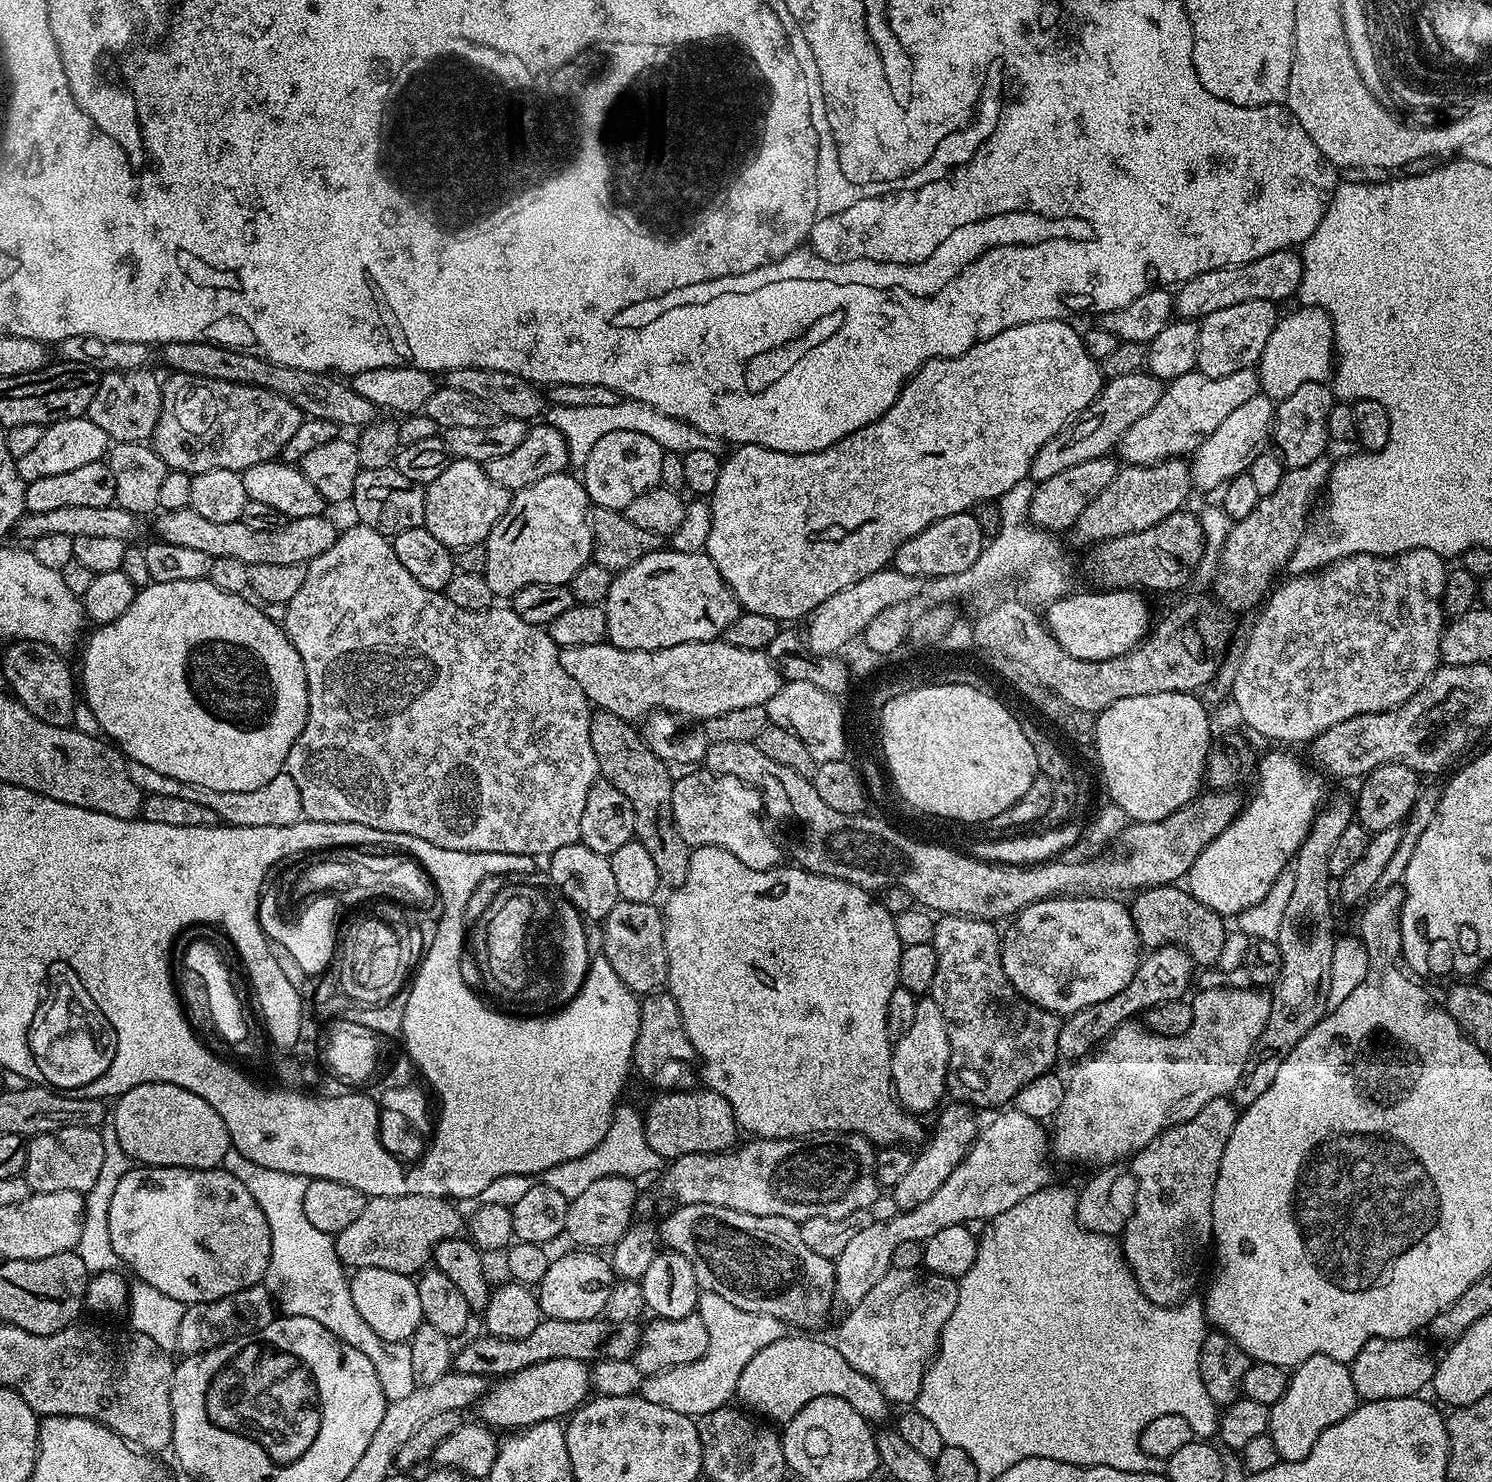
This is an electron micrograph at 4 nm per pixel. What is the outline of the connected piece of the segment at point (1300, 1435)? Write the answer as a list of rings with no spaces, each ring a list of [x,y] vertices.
[[[1329,1356],[1306,1358],[1306,1362],[1291,1369],[1286,1394],[1271,1405],[1266,1435],[1274,1438],[1281,1461],[1298,1462],[1306,1458],[1310,1450],[1314,1450],[1314,1442],[1322,1438],[1322,1430],[1334,1426],[1334,1422],[1342,1422],[1342,1418],[1346,1418],[1357,1403],[1351,1370],[1345,1361]]]

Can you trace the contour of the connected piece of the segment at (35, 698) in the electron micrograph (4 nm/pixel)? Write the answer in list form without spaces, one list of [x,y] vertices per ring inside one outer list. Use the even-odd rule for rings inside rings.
[[[17,640],[9,643],[4,652],[4,680],[8,683],[7,691],[37,716],[55,728],[73,727],[72,719],[76,716],[78,704],[78,680],[68,669],[61,653],[45,644],[35,644],[32,640]]]

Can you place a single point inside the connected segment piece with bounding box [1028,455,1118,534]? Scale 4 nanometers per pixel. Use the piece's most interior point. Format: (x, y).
(1056, 502)

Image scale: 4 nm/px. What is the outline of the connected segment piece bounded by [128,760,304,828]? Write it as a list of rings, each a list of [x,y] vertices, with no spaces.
[[[128,760],[130,778],[139,786],[141,793],[174,794],[178,798],[190,798],[190,802],[198,802],[206,810],[214,810],[225,825],[234,828],[250,826],[290,826],[296,824],[304,816],[302,810],[302,794],[298,786],[294,786],[294,778],[281,774],[270,778],[266,786],[258,786],[258,790],[231,792],[230,790],[206,790],[206,786],[190,786],[186,782],[178,782],[174,778],[166,778],[166,774],[158,774],[150,770],[150,766],[142,766],[142,762]]]

